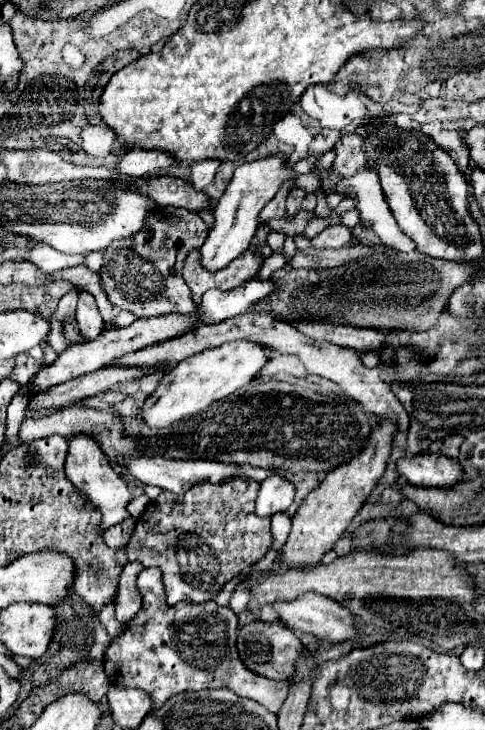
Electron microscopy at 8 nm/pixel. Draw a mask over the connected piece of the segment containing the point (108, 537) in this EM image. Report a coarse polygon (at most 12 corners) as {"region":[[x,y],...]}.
{"region":[[131,517],[103,533],[111,549],[125,547],[135,521]]}

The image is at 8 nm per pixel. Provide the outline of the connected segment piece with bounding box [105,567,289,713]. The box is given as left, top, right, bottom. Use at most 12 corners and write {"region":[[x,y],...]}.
{"region":[[143,569],[139,613],[105,651],[111,683],[151,695],[227,687],[277,713],[289,681],[239,659],[237,615],[167,605]]}

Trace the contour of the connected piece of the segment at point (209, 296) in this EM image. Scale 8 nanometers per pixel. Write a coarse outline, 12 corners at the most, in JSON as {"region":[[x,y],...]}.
{"region":[[249,279],[237,289],[209,289],[197,315],[205,325],[249,313],[275,289]]}

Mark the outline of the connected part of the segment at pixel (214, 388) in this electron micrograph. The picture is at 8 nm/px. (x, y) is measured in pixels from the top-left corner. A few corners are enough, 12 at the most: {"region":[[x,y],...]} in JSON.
{"region":[[251,341],[181,361],[141,419],[171,427],[245,387],[267,363]]}

